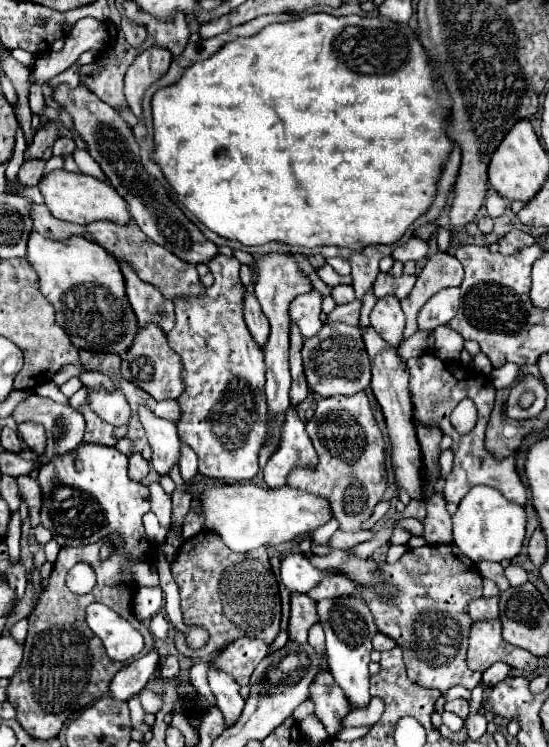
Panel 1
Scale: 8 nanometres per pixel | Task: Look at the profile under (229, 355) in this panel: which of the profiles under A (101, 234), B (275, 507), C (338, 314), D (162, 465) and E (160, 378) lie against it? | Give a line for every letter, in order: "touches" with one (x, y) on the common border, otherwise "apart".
A: touches (189, 295)
B: touches (237, 482)
C: apart
D: touches (178, 434)
E: touches (180, 363)

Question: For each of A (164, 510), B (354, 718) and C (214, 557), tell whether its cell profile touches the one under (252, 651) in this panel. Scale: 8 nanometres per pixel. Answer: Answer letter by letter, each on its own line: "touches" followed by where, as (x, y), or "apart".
A: apart
B: apart
C: touches (251, 638)

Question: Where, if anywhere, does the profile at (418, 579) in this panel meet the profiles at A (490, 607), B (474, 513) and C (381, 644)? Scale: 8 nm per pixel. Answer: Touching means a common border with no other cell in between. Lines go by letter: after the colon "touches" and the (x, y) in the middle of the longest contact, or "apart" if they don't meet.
A: touches (467, 608)
B: touches (464, 554)
C: touches (388, 637)

